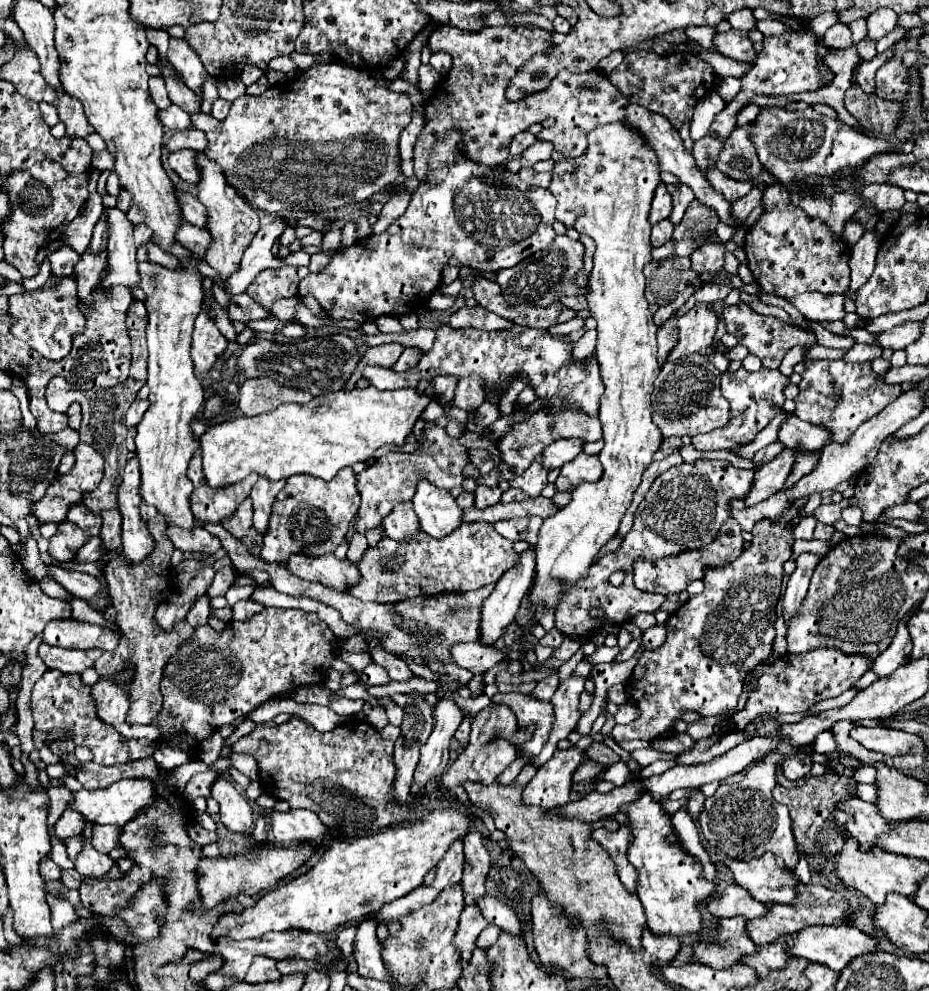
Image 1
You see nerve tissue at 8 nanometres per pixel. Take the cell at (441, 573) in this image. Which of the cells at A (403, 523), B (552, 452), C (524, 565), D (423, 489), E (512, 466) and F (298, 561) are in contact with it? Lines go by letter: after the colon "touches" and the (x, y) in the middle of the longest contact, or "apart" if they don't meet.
A: touches (401, 540)
B: apart
C: touches (508, 569)
D: touches (444, 535)
E: apart
F: touches (358, 581)

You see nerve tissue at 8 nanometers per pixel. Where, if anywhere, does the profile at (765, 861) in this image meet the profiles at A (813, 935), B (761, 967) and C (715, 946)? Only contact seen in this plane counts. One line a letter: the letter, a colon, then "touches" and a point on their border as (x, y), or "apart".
A: apart
B: apart
C: apart

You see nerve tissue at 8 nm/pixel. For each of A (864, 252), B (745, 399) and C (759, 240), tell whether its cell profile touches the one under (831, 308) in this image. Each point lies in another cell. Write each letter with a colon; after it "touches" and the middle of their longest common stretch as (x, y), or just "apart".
A: touches (843, 304)
B: apart
C: touches (817, 291)

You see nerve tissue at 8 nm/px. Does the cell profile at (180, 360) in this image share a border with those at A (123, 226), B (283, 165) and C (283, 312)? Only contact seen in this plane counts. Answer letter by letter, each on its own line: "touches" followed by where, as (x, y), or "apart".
A: touches (138, 274)
B: apart
C: apart

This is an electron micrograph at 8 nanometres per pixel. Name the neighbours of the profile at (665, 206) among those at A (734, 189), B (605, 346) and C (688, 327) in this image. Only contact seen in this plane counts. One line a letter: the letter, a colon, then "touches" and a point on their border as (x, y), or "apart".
A: apart
B: touches (651, 204)
C: apart

